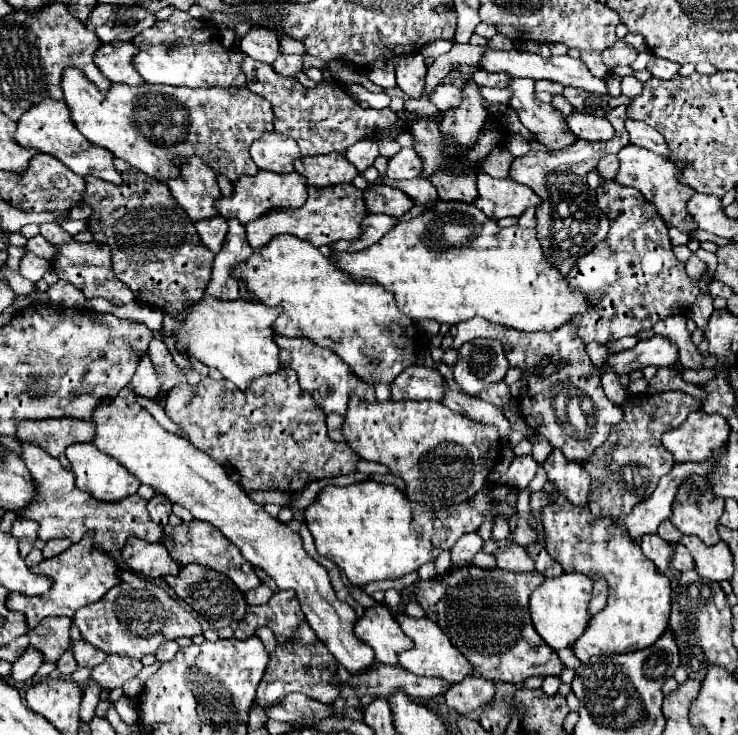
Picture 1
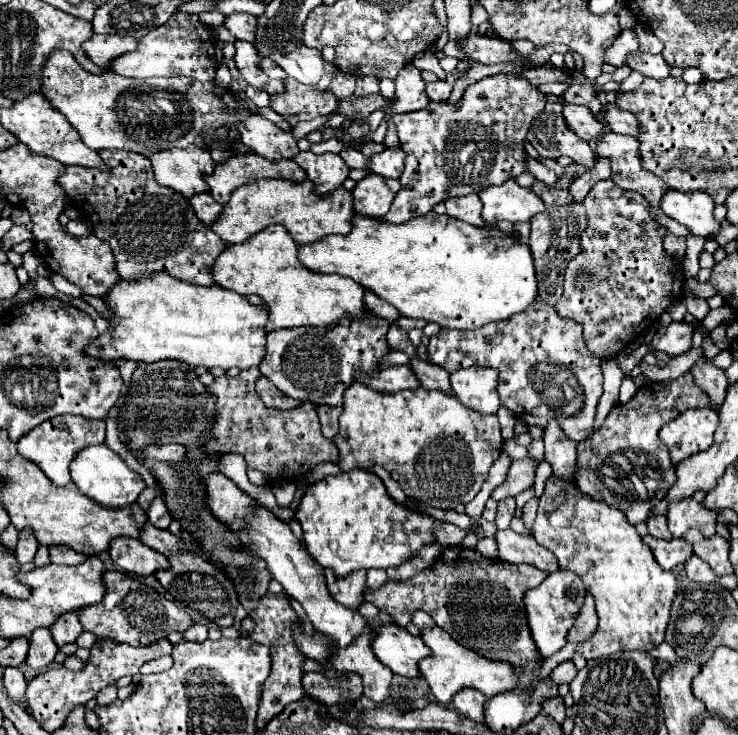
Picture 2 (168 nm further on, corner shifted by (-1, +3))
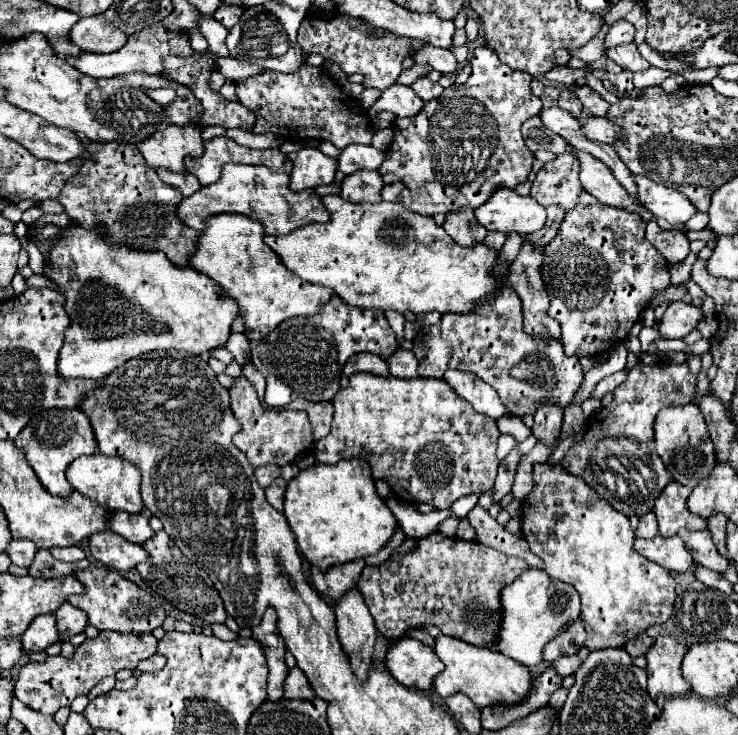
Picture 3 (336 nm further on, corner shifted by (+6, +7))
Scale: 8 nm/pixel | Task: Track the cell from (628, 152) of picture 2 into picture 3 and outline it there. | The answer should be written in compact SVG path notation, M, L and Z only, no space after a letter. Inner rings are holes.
M591 116L581 124L581 132L593 140L593 142L601 142L601 144L613 144L613 140L617 140L617 136L621 136L621 130L613 126L613 122L605 120L605 118L597 118Z

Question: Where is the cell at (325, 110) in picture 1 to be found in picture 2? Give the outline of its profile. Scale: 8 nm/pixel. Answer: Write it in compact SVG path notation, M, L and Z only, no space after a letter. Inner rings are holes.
M236 42L236 56L234 56L234 64L240 70L240 74L244 76L244 80L254 86L254 88L264 88L268 94L276 96L278 92L284 92L284 82L276 82L270 80L262 70L260 70L260 56L254 48L254 44Z

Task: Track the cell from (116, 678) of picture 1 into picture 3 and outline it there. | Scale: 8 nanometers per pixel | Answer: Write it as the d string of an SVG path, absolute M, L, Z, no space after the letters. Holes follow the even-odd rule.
M99 632L97 638L85 640L75 648L73 658L53 656L45 662L29 662L19 670L15 682L15 696L35 712L55 714L61 706L71 706L71 702L87 694L101 678L115 676L123 668L135 670L141 660L147 660L157 652L157 640L153 634L119 634L119 632Z

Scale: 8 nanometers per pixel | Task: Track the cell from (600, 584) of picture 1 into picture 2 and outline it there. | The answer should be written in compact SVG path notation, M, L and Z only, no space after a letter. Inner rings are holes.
M586 592L584 606L580 608L576 624L572 626L572 632L568 632L568 642L586 640L596 630L596 624L598 624L598 616L596 616L596 610L594 610L594 598L592 598L590 592Z

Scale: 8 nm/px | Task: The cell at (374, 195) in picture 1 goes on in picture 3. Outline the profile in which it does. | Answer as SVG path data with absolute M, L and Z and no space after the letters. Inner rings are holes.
M361 170L343 178L341 198L349 202L381 202L383 180L377 170Z

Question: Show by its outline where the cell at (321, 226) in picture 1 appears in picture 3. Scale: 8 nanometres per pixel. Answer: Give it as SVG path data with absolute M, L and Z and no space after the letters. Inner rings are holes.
M223 164L221 178L215 184L203 186L199 192L183 198L177 206L177 216L189 228L201 232L205 228L205 218L213 214L235 212L253 218L263 224L265 234L281 236L289 234L299 226L309 222L327 222L329 214L321 204L321 198L313 190L291 192L289 176L273 172L265 166L245 166L245 164Z

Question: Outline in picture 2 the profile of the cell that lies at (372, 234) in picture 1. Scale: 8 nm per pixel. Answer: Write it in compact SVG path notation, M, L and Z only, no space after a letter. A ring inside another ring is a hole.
M496 74L468 86L464 98L456 106L444 106L444 110L440 110L438 118L434 120L432 130L430 130L430 106L426 106L424 112L416 110L392 116L392 122L396 124L400 138L400 148L406 152L406 168L400 176L402 190L396 194L390 212L378 220L390 224L404 224L412 218L428 214L434 204L444 200L444 196L462 196L480 192L480 188L486 188L490 184L502 184L522 174L526 170L524 164L526 132L530 128L532 118L544 108L544 104L546 104L544 94L538 92L538 88L530 86L524 78L516 74Z

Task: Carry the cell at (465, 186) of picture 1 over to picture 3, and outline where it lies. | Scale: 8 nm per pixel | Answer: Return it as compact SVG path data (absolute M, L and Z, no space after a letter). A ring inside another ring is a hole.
M465 208L465 212L451 212L445 218L443 228L459 246L475 246L487 236L485 228L477 224L477 218L471 208Z

